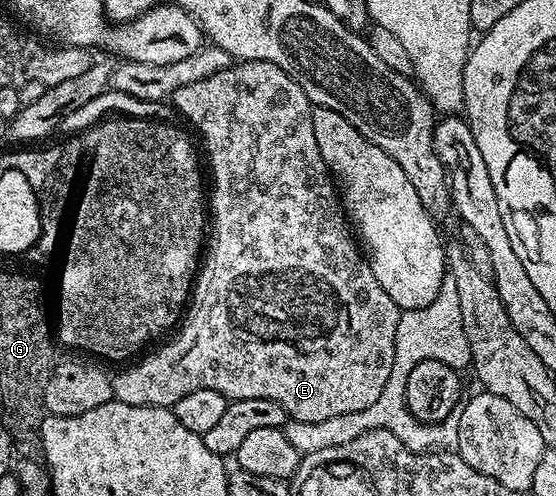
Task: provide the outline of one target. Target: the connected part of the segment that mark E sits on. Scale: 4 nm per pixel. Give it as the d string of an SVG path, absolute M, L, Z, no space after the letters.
M248 59L246 61L232 62L231 66L221 69L221 73L213 73L213 77L205 77L205 81L193 81L193 85L185 85L185 89L177 89L177 93L173 96L173 104L174 103L176 109L199 130L199 135L203 138L203 147L207 150L207 159L211 162L211 175L209 171L209 238L205 243L205 254L202 256L199 264L199 269L191 288L189 302L185 307L185 314L182 316L177 330L166 342L159 345L164 345L164 347L156 346L154 348L156 351L153 352L152 355L144 354L142 358L135 361L140 361L140 363L132 362L130 365L127 365L132 365L132 367L127 367L124 371L119 371L117 373L114 372L111 381L111 393L114 402L124 403L125 405L166 407L171 409L174 408L177 401L181 401L181 397L193 393L193 389L217 389L217 393L226 395L228 400L231 401L237 399L252 399L253 397L261 397L265 401L277 401L277 405L281 405L281 409L285 409L288 416L297 421L329 421L333 417L341 417L345 413L357 413L361 409L369 409L369 405L373 405L373 401L377 401L377 397L381 397L381 389L385 389L385 381L389 381L389 373L393 370L397 321L399 320L401 312L398 305L393 301L393 297L389 297L389 293L385 293L385 289L381 289L381 285L377 285L377 277L373 277L371 264L365 258L364 252L361 250L360 244L353 234L353 227L347 218L347 212L343 209L341 196L331 178L330 171L327 170L325 161L321 157L321 149L317 149L317 137L313 137L313 113L311 112L313 104L311 98L304 93L301 89L301 85L297 85L297 81L293 81L284 71L277 69L277 65L273 65L269 61L253 61L252 59Z

